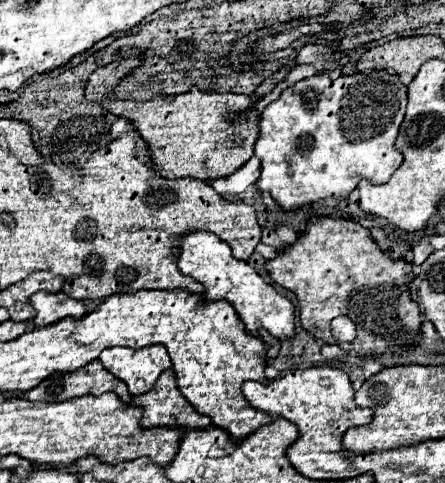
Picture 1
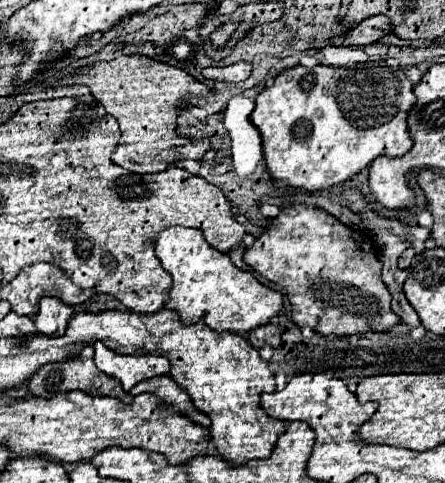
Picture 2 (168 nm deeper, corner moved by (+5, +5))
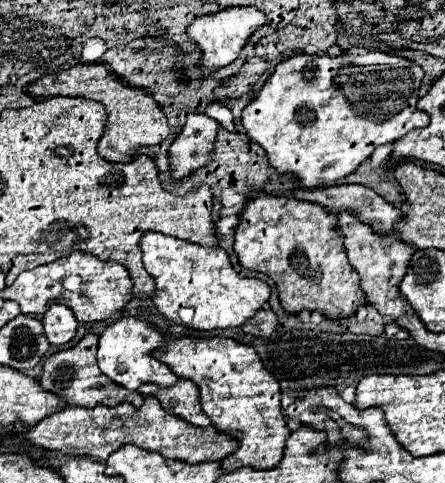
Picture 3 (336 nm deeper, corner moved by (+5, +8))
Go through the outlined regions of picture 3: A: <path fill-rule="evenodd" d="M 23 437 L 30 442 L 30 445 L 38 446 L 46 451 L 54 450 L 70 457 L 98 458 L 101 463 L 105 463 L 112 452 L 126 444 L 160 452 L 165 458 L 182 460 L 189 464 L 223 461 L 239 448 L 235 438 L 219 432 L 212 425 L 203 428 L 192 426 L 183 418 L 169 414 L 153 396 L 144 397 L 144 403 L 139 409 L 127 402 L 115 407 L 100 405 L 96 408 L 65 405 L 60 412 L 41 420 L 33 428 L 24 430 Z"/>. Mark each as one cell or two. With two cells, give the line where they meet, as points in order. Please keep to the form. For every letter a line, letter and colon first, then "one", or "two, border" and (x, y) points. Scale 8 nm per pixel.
A: one

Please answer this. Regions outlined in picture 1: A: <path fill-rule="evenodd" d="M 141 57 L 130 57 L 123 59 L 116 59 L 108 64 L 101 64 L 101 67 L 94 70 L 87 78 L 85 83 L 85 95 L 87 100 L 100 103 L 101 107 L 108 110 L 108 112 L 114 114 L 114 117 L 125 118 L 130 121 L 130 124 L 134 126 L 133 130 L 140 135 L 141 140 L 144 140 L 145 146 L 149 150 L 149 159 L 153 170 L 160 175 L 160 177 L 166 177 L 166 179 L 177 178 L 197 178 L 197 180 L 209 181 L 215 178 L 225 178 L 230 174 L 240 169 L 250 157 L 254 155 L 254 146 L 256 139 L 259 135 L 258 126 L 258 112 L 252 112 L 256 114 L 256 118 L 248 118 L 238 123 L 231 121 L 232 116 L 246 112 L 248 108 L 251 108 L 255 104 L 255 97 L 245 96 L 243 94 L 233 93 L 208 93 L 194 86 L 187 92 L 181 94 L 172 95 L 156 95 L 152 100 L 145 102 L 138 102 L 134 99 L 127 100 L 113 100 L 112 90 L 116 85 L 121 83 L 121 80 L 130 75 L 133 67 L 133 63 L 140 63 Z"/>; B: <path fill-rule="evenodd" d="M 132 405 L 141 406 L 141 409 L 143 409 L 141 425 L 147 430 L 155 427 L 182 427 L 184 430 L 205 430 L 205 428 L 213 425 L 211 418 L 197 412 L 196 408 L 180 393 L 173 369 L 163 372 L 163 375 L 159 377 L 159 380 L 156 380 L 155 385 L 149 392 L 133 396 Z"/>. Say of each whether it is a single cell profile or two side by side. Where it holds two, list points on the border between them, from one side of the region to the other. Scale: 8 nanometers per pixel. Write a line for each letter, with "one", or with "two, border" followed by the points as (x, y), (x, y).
A: one
B: one

